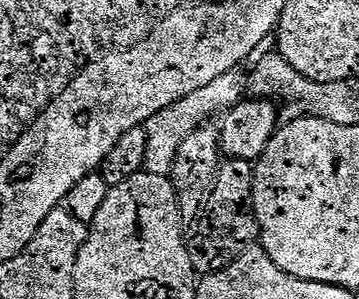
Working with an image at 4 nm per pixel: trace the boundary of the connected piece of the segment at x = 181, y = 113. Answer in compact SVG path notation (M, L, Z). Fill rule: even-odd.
M232 70L221 74L213 82L209 82L209 86L205 86L196 92L190 92L188 96L183 96L180 100L160 108L145 124L147 130L146 171L158 176L170 177L177 150L187 135L193 129L199 128L205 121L208 121L214 112L219 114L230 108L244 95L244 92L244 73L239 70Z

